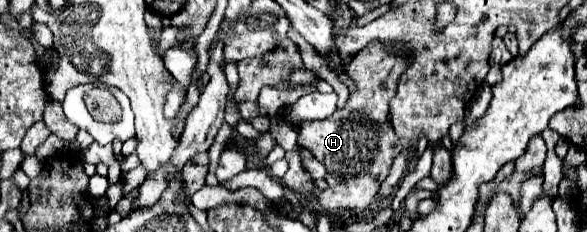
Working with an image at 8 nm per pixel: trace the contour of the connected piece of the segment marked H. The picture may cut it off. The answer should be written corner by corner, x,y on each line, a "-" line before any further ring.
369,43
345,69
349,79
357,83
357,89
349,91
345,107
327,119
299,123
299,147
311,149
315,159
327,169
325,181
329,187
317,195
317,203
325,213
359,215
369,209
389,175
393,159
403,151
389,123
389,99
395,95
397,79
407,67
405,61
399,53
391,55
381,43

